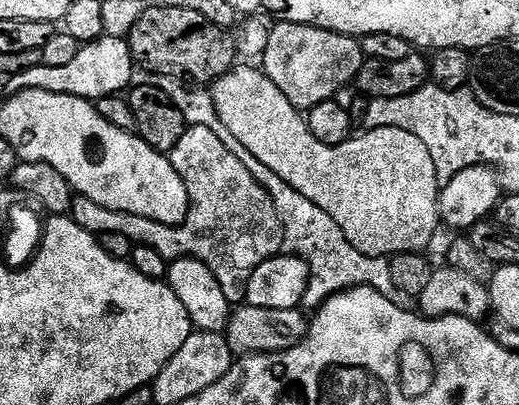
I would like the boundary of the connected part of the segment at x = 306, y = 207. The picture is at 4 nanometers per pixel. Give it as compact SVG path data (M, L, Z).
M153 75L151 82L156 87L163 88L171 99L175 101L188 126L205 127L215 132L216 136L227 146L227 149L239 157L243 165L247 166L251 175L273 198L273 204L279 213L279 221L283 229L282 252L286 256L301 258L310 269L309 287L306 289L303 302L305 307L309 306L310 309L322 307L324 303L328 302L330 296L356 287L368 286L380 294L386 294L391 289L389 259L386 256L371 256L359 253L347 241L347 237L343 237L339 225L335 225L335 221L331 221L331 217L327 213L323 213L323 209L319 209L319 205L309 203L307 197L303 197L303 193L299 193L294 187L287 185L287 181L283 181L283 177L271 172L271 169L263 166L257 158L251 157L239 145L239 141L236 141L235 137L231 136L231 131L219 121L218 111L213 103L213 96L208 90L202 90L197 85L191 89L183 85L182 80L168 75Z

